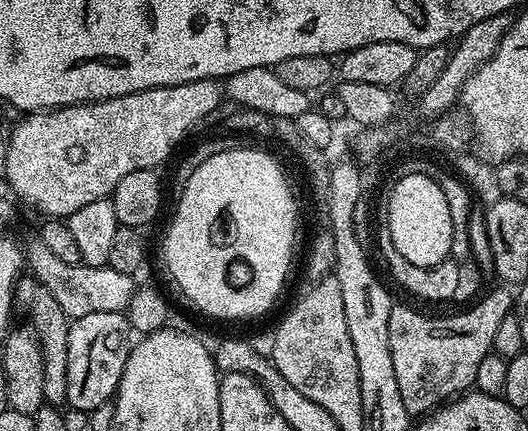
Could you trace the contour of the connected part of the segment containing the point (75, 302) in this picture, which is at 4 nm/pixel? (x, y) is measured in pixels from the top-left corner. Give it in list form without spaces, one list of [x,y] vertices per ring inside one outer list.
[[[39,239],[33,240],[26,249],[26,265],[31,276],[40,281],[50,295],[54,295],[54,303],[62,307],[62,311],[69,319],[75,319],[82,315],[90,315],[94,311],[114,311],[124,313],[128,304],[138,288],[137,282],[122,271],[114,271],[106,265],[85,265],[83,263],[65,263],[58,259],[58,255],[50,252],[50,247],[42,243]]]

